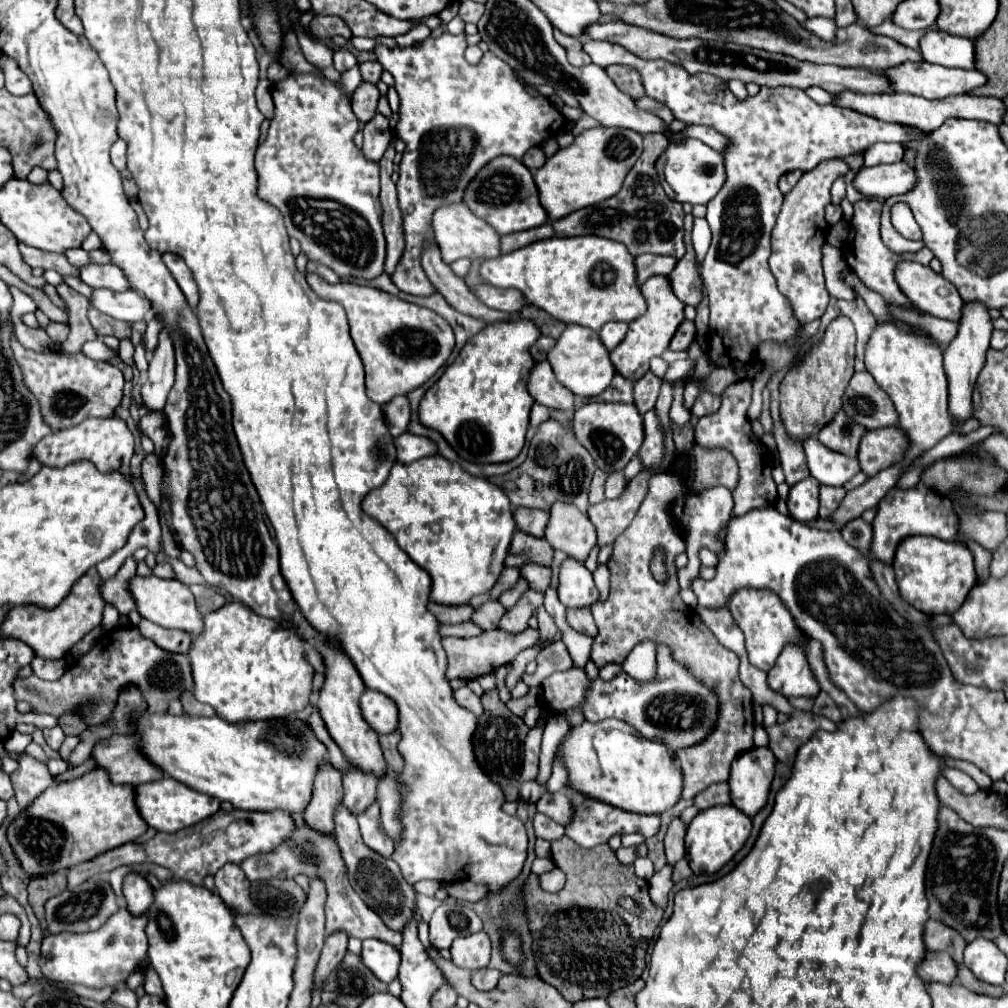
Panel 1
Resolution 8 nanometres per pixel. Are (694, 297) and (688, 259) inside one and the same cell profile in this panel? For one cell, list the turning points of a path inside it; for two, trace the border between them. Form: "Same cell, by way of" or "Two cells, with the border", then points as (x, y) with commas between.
Same cell, by way of (696, 278)

